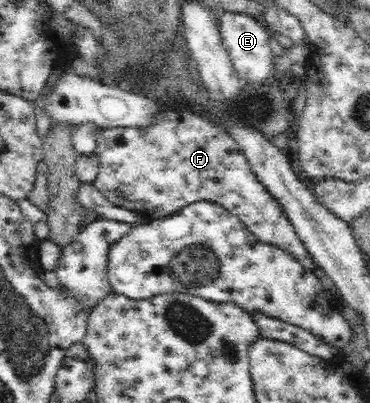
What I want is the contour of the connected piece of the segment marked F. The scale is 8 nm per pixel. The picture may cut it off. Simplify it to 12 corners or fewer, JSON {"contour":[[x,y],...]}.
{"contour":[[221,123],[103,128],[93,184],[149,221],[200,200],[316,266]]}

